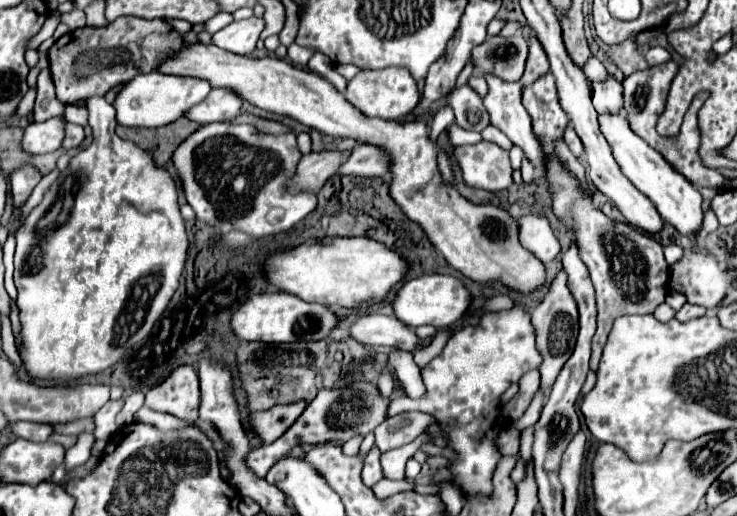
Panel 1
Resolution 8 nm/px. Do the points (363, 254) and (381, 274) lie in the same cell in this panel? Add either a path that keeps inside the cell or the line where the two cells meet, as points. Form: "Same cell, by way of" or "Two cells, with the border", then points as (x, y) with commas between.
Same cell, by way of (371, 264)

